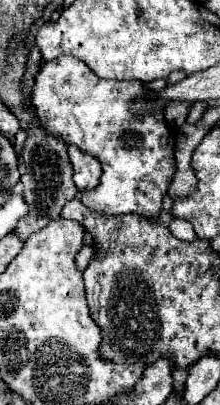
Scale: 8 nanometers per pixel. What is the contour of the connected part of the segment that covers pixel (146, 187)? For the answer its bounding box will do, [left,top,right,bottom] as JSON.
[32,55,176,221]

